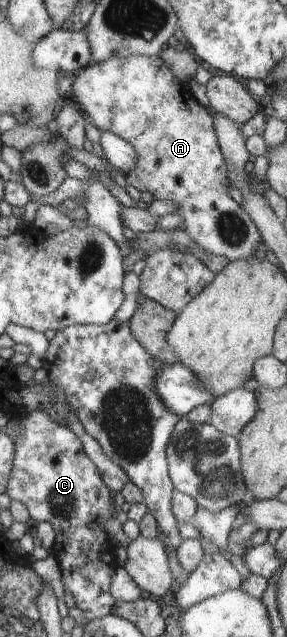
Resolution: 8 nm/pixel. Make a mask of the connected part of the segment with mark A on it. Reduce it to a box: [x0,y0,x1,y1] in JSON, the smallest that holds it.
[64,56,262,261]

